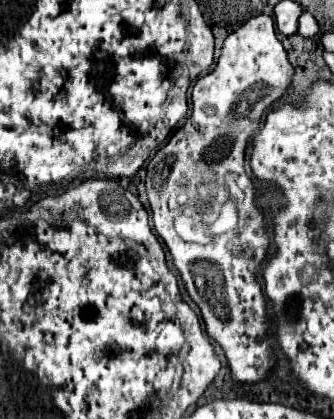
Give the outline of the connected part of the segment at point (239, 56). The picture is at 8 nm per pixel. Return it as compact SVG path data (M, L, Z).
M253 16L225 38L215 70L201 76L193 86L193 112L189 120L161 150L157 150L157 154L147 164L147 196L153 210L155 230L173 256L173 264L179 270L189 296L201 310L207 334L223 346L231 376L237 382L259 382L275 364L275 358L271 356L269 344L265 340L265 298L261 286L255 280L255 272L266 260L271 242L262 210L253 204L255 186L245 174L245 144L259 126L259 120L271 102L287 92L291 76L293 68L287 60L283 44L277 40L271 16Z

